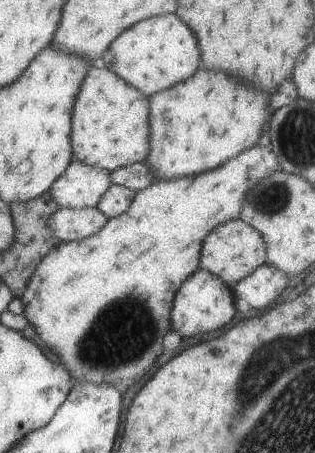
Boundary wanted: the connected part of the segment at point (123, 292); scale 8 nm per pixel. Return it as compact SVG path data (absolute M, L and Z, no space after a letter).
M256 143L246 151L242 151L240 155L232 156L221 164L214 166L214 169L194 175L170 178L169 180L153 181L144 189L135 192L128 209L113 218L107 218L106 223L96 233L79 240L60 242L38 262L32 277L27 281L24 291L18 297L24 304L22 316L27 319L28 325L34 329L40 341L43 341L56 354L58 363L69 371L75 381L87 381L95 384L116 384L121 382L126 386L136 383L152 367L154 359L162 353L163 349L160 345L162 337L168 331L171 331L169 313L173 304L174 294L180 284L198 269L201 243L206 234L217 225L238 219L246 192L260 180L264 180L265 177L270 177L274 172L278 171L276 165L278 165L278 161L276 161L276 157L274 157L270 147L265 148Z

